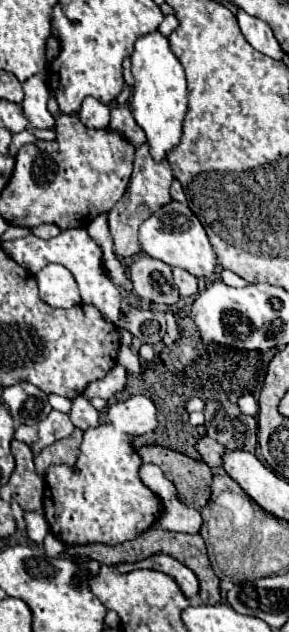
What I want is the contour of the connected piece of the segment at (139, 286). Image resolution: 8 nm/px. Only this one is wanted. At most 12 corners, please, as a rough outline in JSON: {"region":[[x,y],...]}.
{"region":[[141,256],[129,276],[137,296],[159,306],[179,302],[161,276],[161,260]]}

